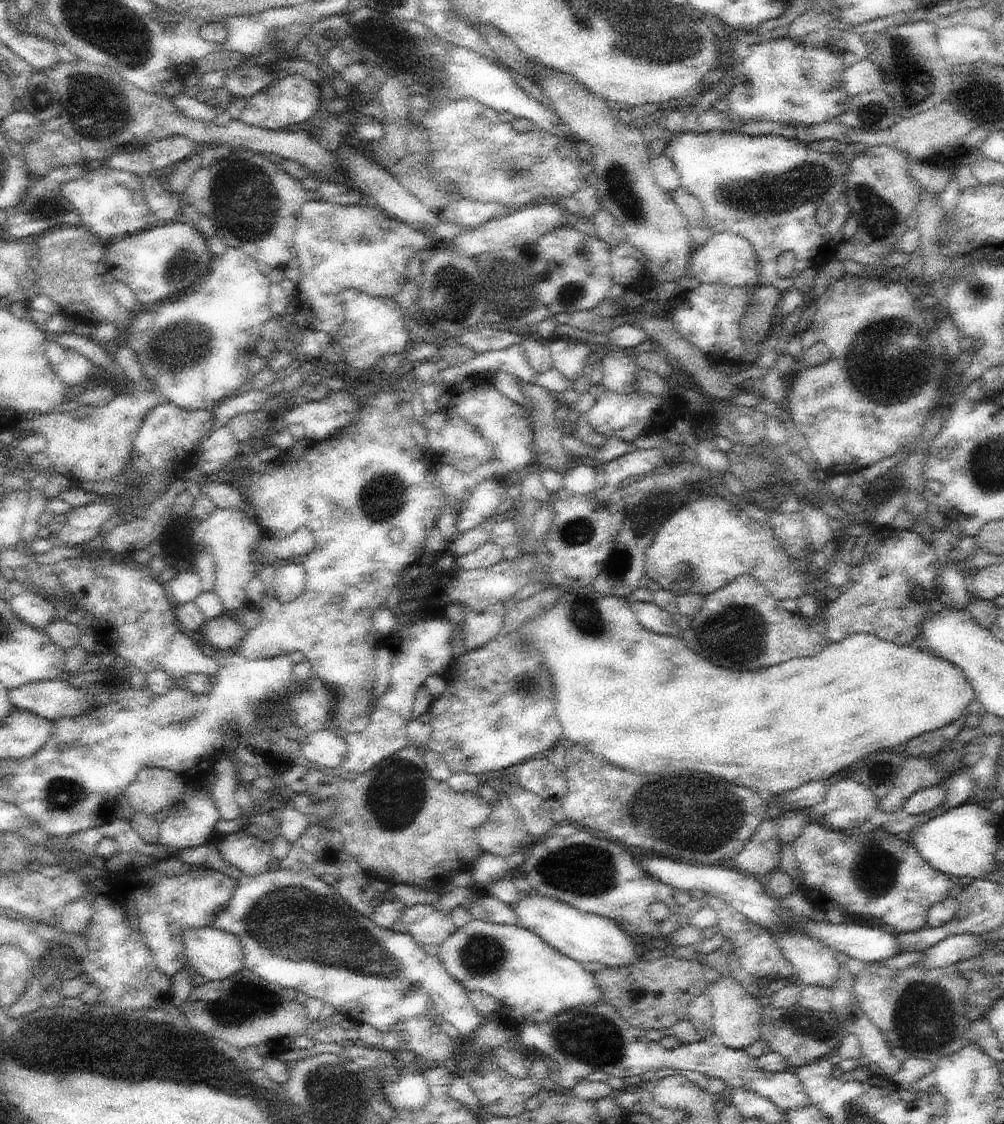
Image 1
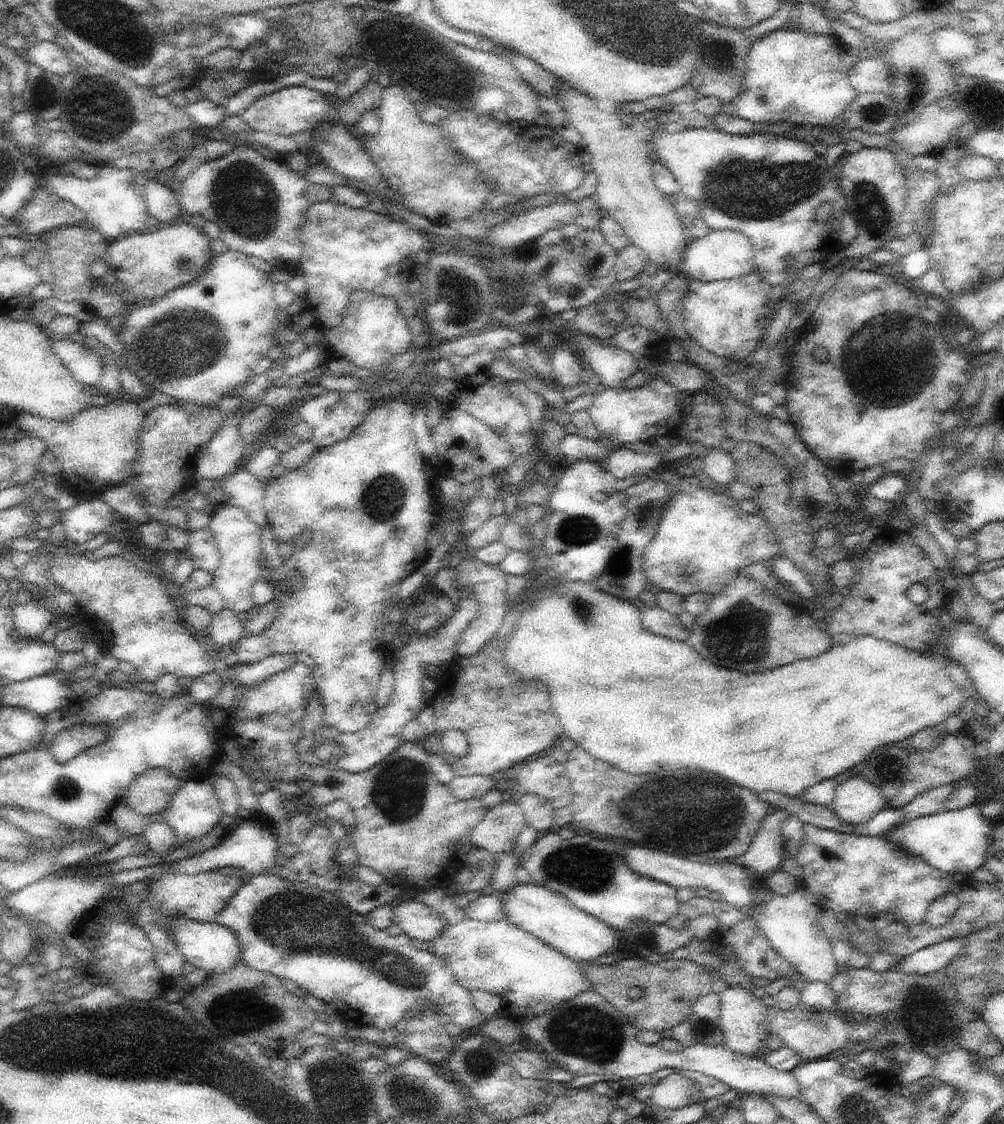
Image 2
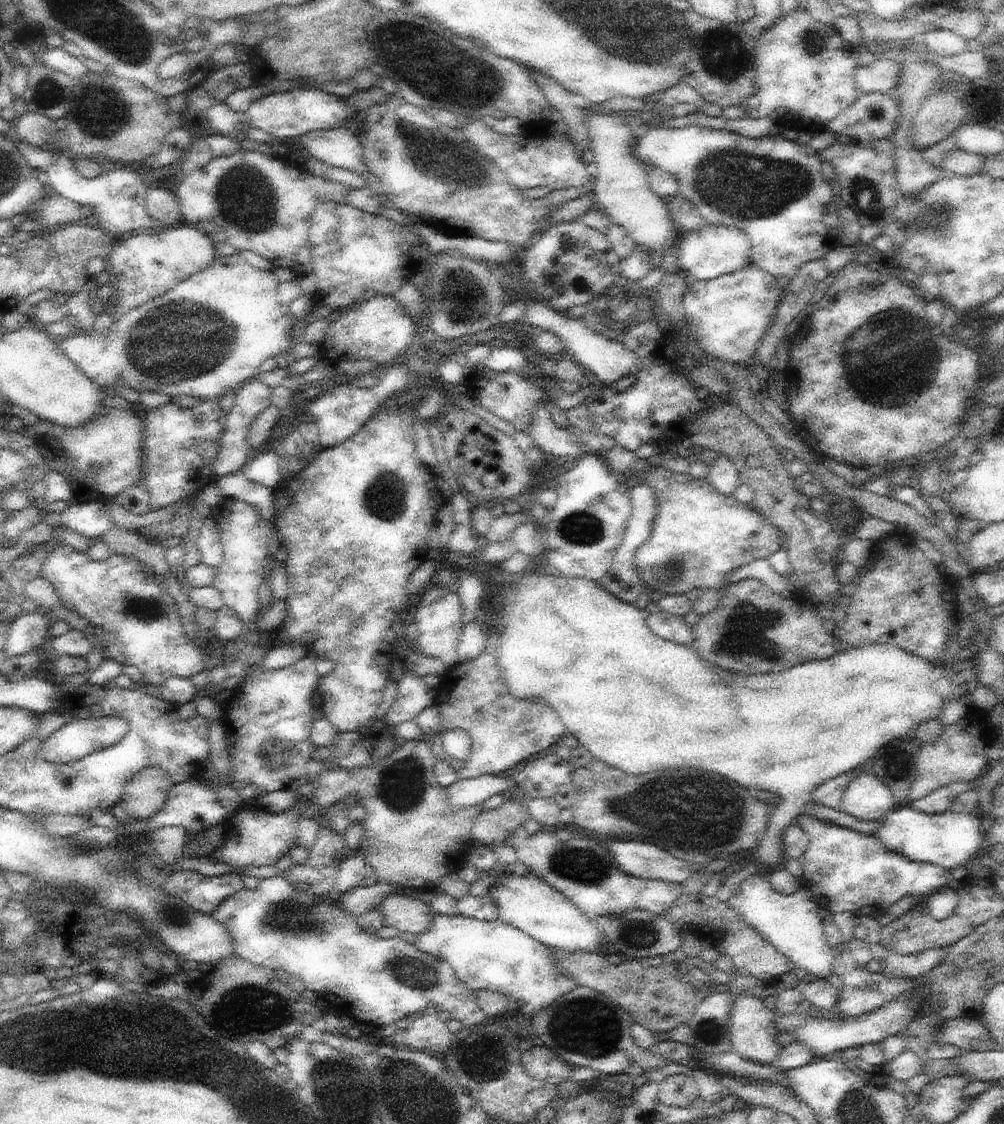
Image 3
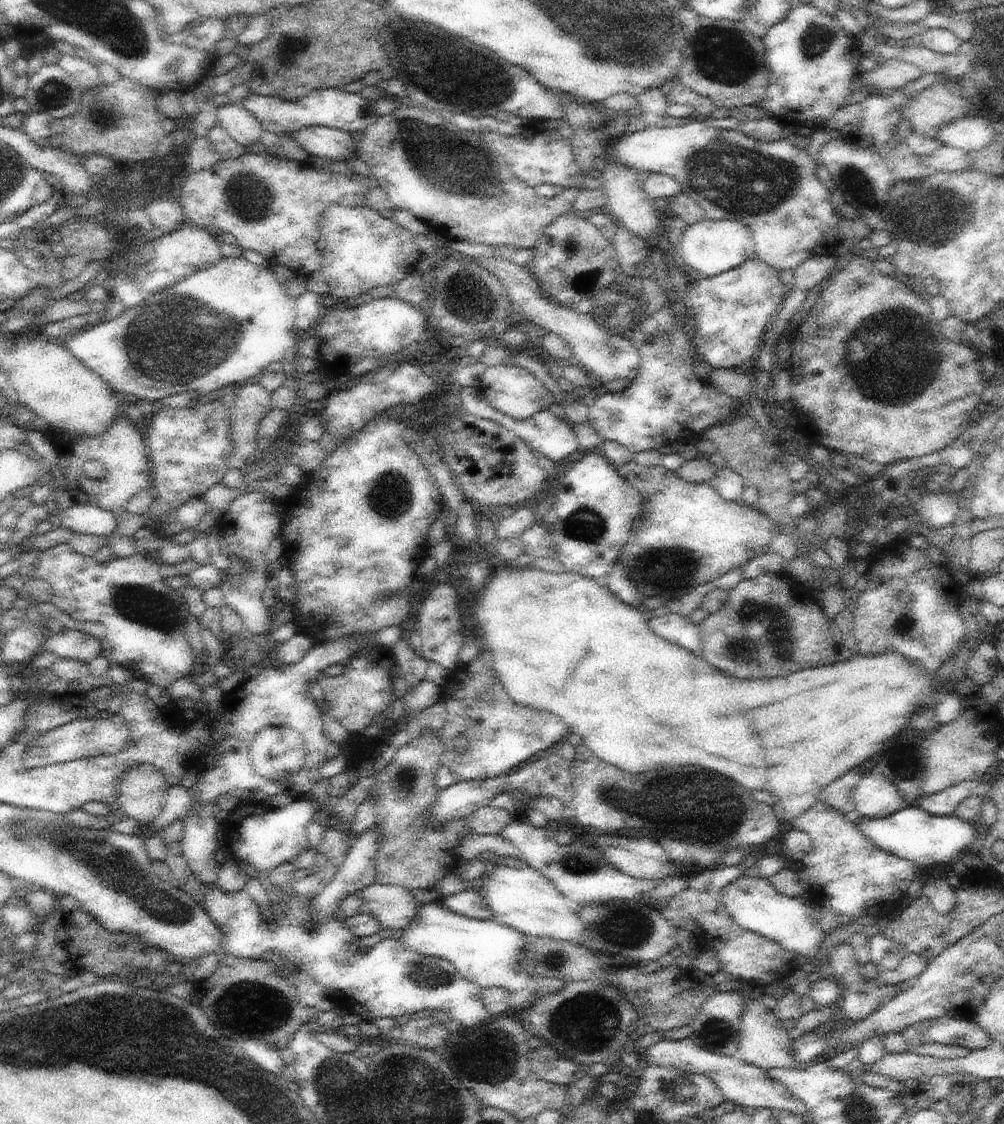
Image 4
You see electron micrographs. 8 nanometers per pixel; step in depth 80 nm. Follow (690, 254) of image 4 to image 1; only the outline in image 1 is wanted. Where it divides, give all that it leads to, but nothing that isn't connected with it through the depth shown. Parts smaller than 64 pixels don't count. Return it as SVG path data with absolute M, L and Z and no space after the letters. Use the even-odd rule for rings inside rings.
M727 231L713 235L707 244L693 250L688 274L701 283L720 284L730 288L761 285L760 262L756 250L746 238Z

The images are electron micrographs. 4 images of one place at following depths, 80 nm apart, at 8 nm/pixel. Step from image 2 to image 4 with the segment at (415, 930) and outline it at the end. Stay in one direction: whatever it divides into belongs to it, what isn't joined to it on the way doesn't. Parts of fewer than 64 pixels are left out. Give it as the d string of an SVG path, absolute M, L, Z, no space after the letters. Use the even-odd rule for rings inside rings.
M374 882L359 893L365 911L374 916L384 929L406 930L422 907L410 889L398 885Z

